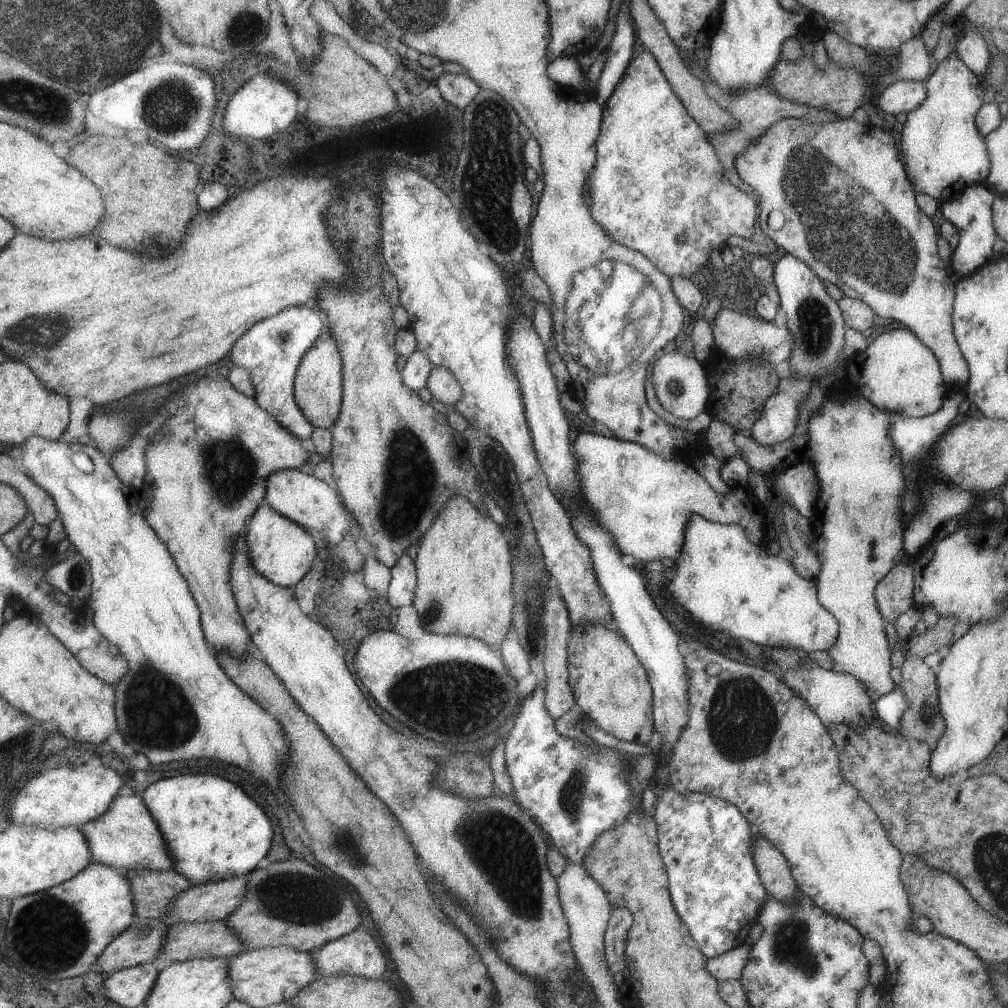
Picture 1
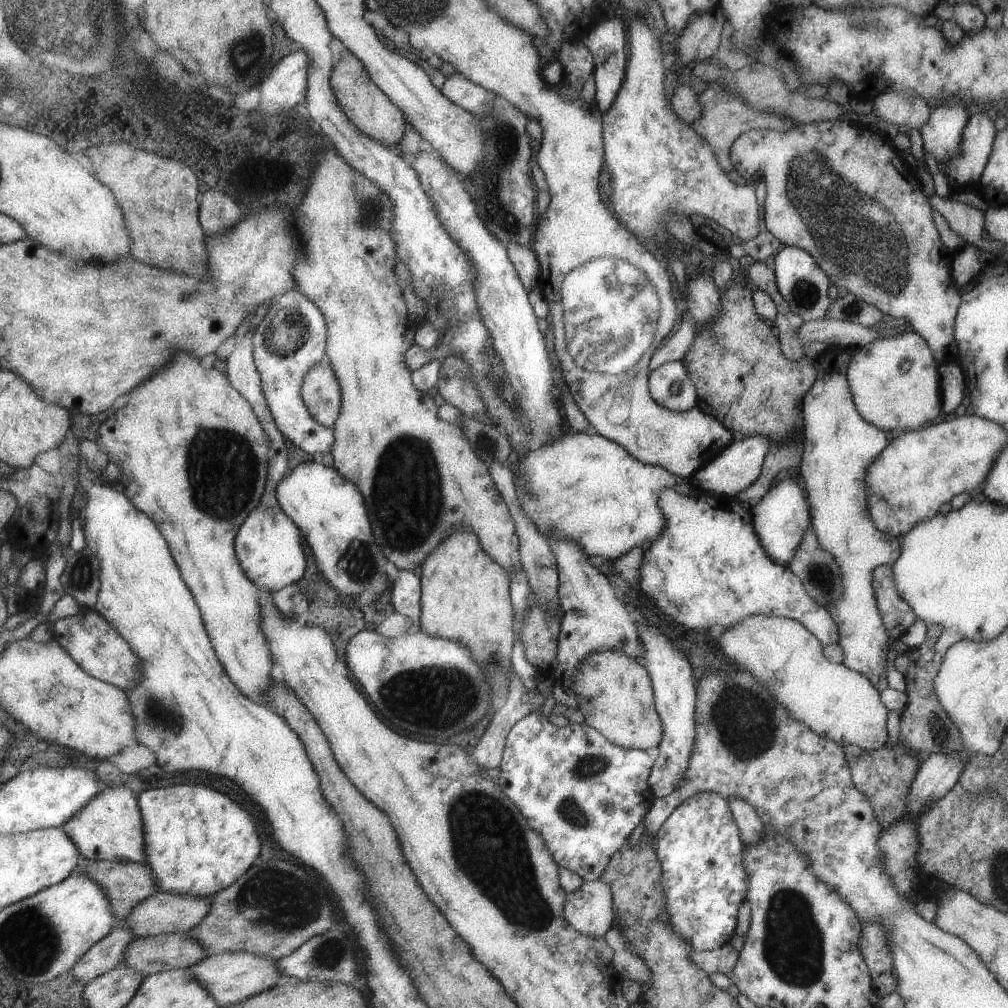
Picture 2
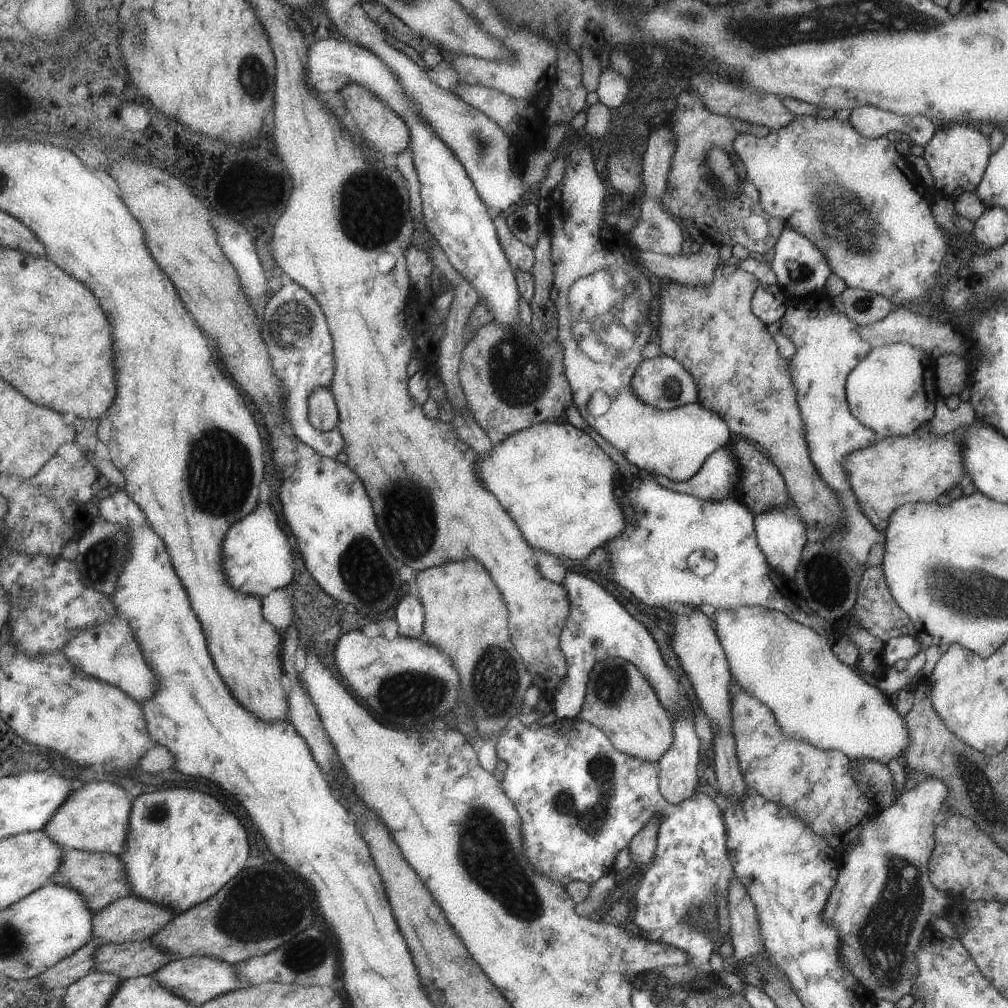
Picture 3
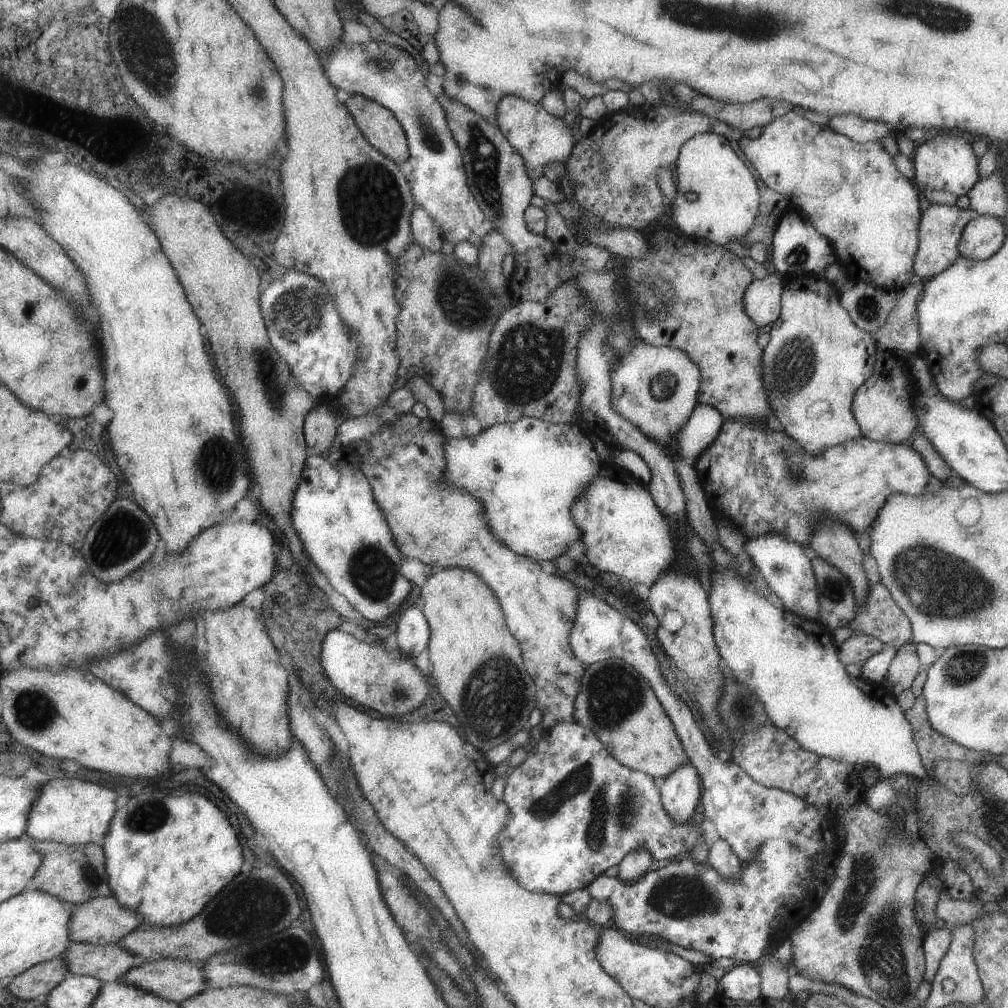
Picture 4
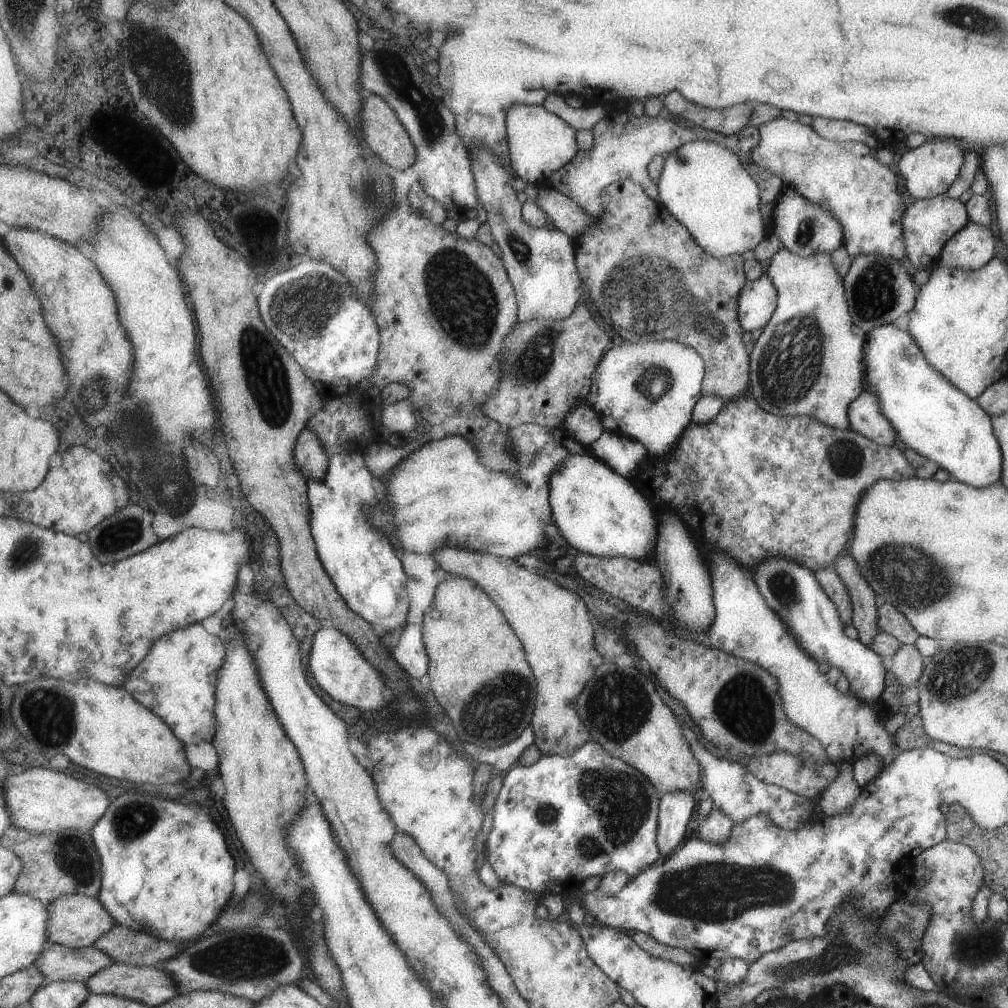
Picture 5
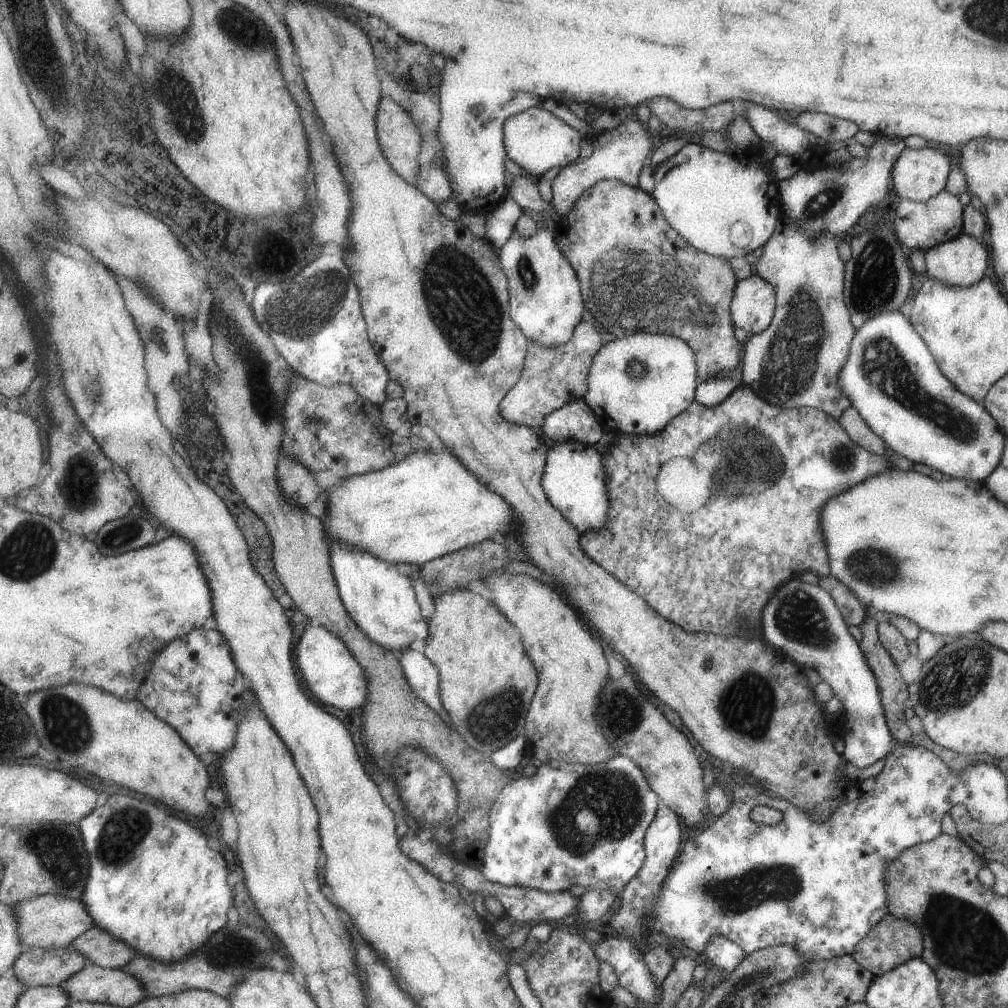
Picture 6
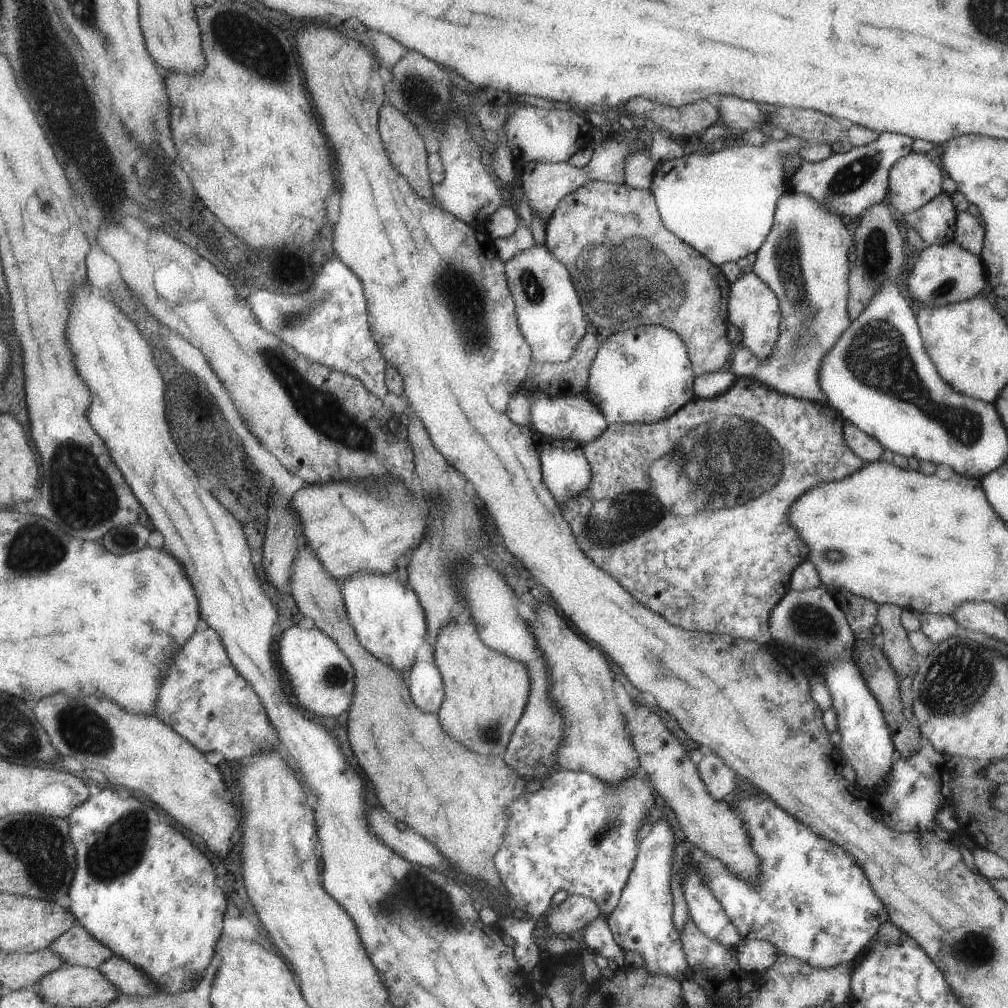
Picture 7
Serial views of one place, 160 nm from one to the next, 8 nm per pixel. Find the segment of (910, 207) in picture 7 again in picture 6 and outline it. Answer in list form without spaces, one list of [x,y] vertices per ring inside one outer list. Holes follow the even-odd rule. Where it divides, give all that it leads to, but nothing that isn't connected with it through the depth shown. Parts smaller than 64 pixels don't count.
[[[905,148],[894,162],[893,188],[900,200],[923,202],[944,190],[949,158],[937,150]]]

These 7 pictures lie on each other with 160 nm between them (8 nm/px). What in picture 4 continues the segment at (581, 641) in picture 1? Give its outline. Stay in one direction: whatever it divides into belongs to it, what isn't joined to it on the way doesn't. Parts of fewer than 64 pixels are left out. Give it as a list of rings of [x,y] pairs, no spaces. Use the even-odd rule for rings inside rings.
[[[617,659],[595,661],[585,667],[581,678],[581,688],[574,698],[574,722],[587,727],[598,735],[599,740],[607,746],[616,761],[623,766],[648,774],[659,782],[678,766],[688,763],[688,758],[679,744],[678,734],[675,734],[674,725],[670,721],[665,708],[655,698],[654,689],[645,682],[645,678],[634,667]]]

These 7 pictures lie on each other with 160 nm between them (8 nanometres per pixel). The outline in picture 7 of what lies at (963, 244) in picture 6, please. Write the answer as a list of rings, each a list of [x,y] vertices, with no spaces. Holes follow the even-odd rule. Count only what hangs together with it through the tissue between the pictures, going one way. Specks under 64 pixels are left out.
[[[953,241],[942,245],[927,245],[918,252],[913,268],[908,274],[908,294],[926,307],[940,307],[977,296],[985,286],[985,270],[979,257],[980,255],[966,251]]]

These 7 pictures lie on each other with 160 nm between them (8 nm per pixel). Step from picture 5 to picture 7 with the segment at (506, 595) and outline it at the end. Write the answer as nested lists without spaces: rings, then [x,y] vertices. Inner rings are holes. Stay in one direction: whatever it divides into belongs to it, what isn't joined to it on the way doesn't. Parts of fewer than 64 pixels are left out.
[[[539,603],[532,606],[535,612],[535,623],[531,626],[532,633],[536,636],[538,646],[547,654],[547,662],[551,662],[551,696],[555,706],[559,706],[559,716],[562,718],[565,733],[562,734],[561,745],[558,746],[557,768],[566,771],[583,771],[594,775],[608,785],[618,785],[627,777],[637,772],[637,753],[634,743],[630,741],[630,735],[621,726],[626,726],[623,714],[619,714],[619,704],[613,696],[611,686],[611,670],[605,660],[605,656],[593,648],[589,642],[585,642],[581,636],[577,636],[575,630],[571,630],[563,618],[547,603]]]

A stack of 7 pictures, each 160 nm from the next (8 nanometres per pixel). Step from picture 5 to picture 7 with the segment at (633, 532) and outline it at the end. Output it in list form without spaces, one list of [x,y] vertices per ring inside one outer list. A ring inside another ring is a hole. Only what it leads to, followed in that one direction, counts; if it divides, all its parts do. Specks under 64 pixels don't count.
[[[548,438],[543,440],[542,471],[543,482],[547,490],[550,490],[554,498],[558,500],[559,506],[562,506],[565,501],[570,501],[571,497],[577,497],[579,493],[585,492],[589,488],[592,476],[590,463],[586,461],[581,444],[571,439]]]

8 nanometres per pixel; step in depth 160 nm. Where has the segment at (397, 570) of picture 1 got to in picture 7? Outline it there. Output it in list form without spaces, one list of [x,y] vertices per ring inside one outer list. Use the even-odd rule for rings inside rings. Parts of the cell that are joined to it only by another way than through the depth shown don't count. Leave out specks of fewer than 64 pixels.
[[[419,658],[408,676],[410,689],[421,710],[438,713],[446,697],[446,684],[432,658]]]

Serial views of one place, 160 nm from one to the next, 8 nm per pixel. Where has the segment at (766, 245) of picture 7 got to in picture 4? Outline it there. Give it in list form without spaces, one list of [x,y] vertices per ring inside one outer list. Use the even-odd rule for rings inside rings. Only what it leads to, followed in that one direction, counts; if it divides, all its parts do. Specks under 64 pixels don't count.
[[[822,274],[801,275],[784,279],[781,294],[781,312],[770,325],[769,339],[762,349],[762,386],[769,395],[774,420],[782,430],[795,439],[802,450],[818,455],[827,448],[861,437],[861,430],[853,413],[855,391],[871,376],[880,356],[870,332],[859,328],[847,314],[838,298],[838,291]],[[815,400],[827,400],[829,408],[815,418],[807,415],[807,408]]]

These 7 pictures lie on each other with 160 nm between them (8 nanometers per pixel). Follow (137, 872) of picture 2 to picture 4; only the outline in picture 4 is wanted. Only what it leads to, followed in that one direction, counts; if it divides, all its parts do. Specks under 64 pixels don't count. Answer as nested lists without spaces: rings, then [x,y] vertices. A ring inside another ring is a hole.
[[[35,841],[34,846],[44,855],[44,862],[38,873],[30,880],[26,890],[42,890],[58,896],[74,907],[97,897],[110,897],[114,894],[107,870],[106,850],[101,845],[73,845],[55,841]]]

